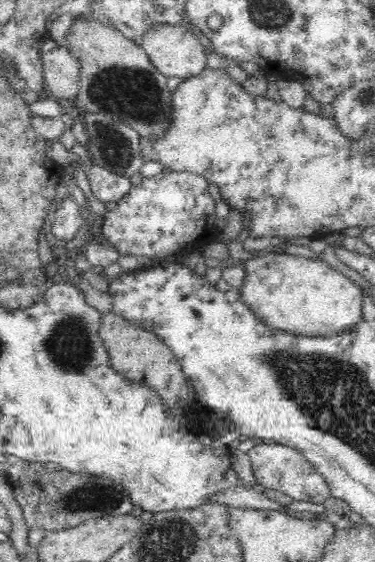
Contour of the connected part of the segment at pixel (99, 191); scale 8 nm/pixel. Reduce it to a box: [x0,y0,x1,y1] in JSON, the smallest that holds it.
[74,142,131,207]

